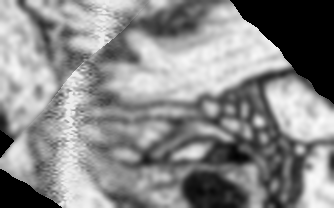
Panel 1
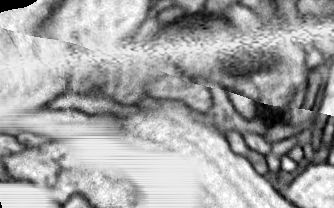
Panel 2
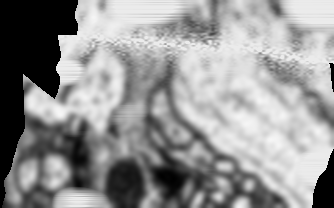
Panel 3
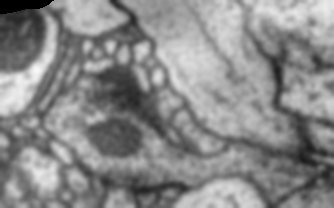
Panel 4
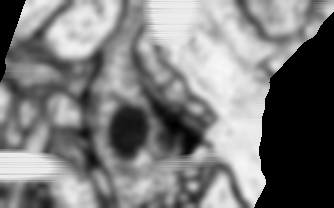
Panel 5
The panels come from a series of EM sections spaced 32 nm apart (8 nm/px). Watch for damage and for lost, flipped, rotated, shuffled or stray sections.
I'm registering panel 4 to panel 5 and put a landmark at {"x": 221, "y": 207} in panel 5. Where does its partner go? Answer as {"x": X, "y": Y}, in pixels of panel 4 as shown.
{"x": 97, "y": 13}

